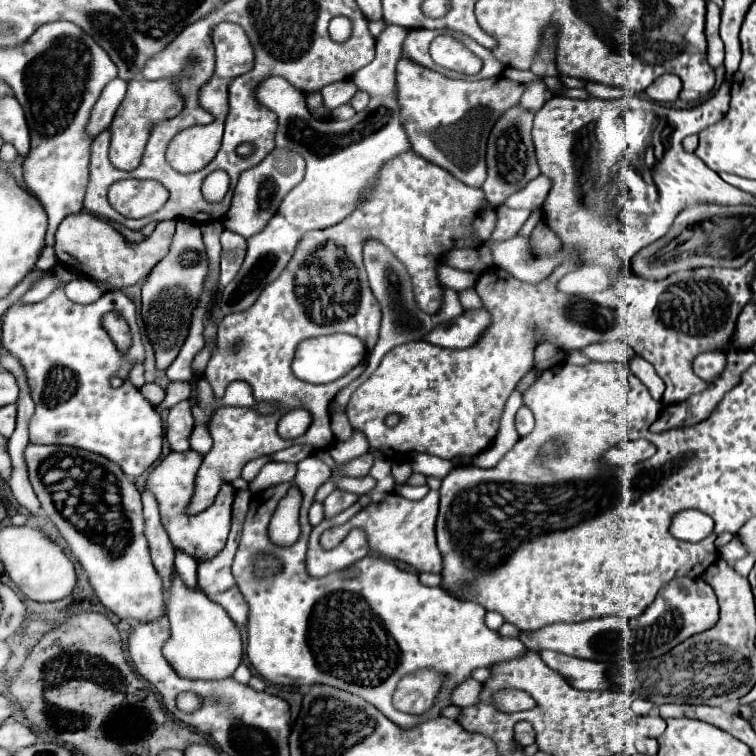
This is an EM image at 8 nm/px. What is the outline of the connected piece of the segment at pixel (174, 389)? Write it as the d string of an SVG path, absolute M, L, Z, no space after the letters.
M170 382L168 388L166 388L166 398L164 398L164 402L162 402L156 410L162 412L164 408L172 408L172 406L176 406L178 402L188 400L191 391L192 388L189 382Z

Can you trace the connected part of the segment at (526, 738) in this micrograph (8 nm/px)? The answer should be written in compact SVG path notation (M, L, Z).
M518 722L514 726L514 738L522 744L522 746L530 746L534 744L534 730L528 722Z

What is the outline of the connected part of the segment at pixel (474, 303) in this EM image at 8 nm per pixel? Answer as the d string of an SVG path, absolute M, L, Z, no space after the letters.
M458 292L460 296L460 302L464 306L464 310L478 310L478 308L484 308L480 296L476 292Z

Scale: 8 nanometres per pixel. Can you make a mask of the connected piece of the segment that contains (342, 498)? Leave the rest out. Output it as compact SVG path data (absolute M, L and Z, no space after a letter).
M334 490L334 492L324 500L324 516L326 516L326 518L336 516L338 512L346 510L348 506L352 506L356 500L358 500L358 496L352 494L352 492L346 492L346 490Z

